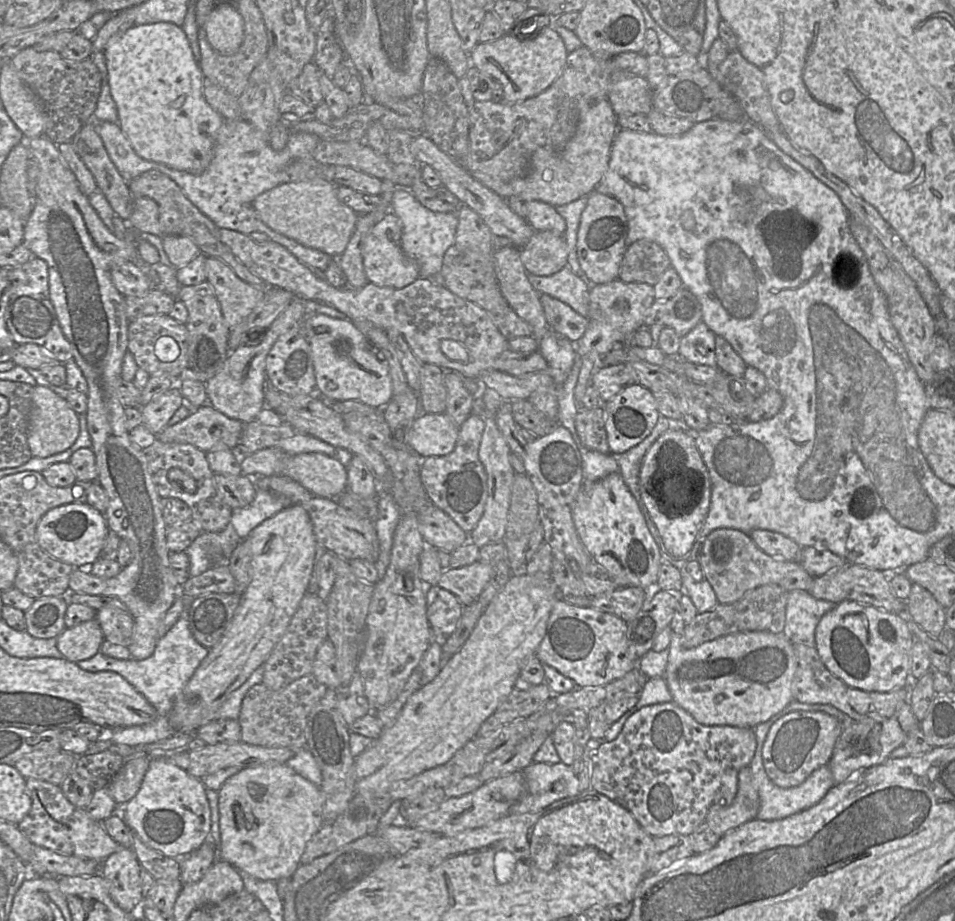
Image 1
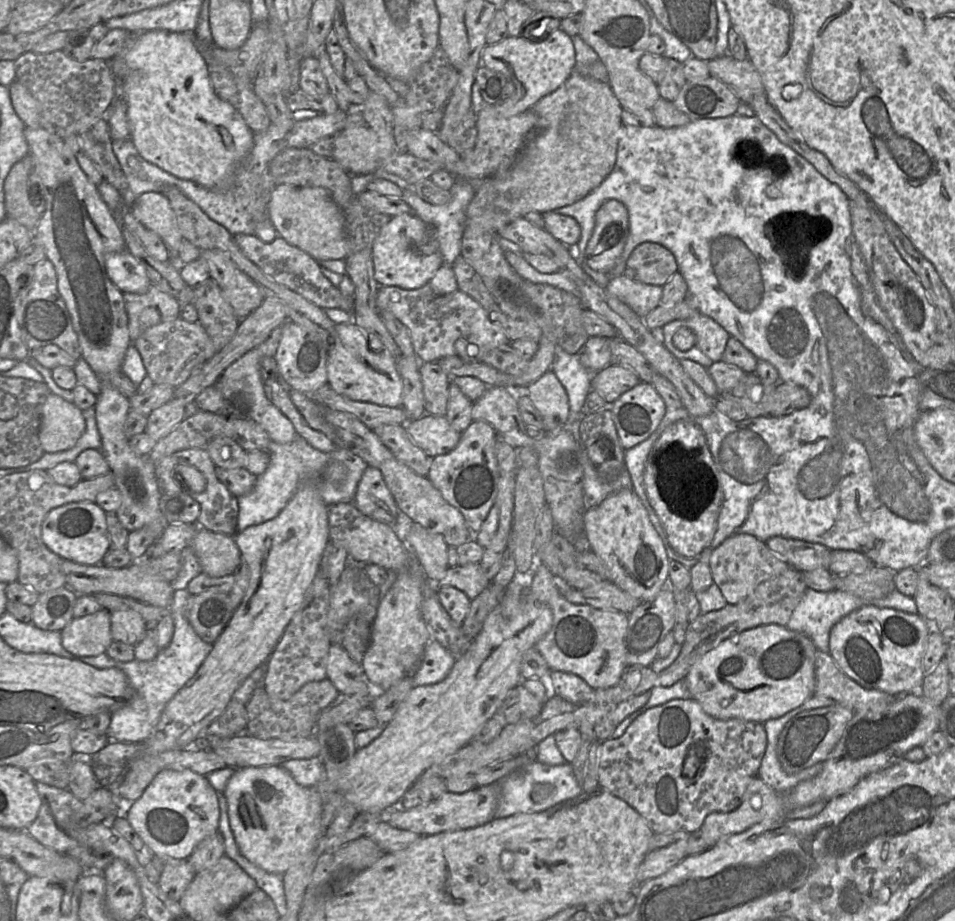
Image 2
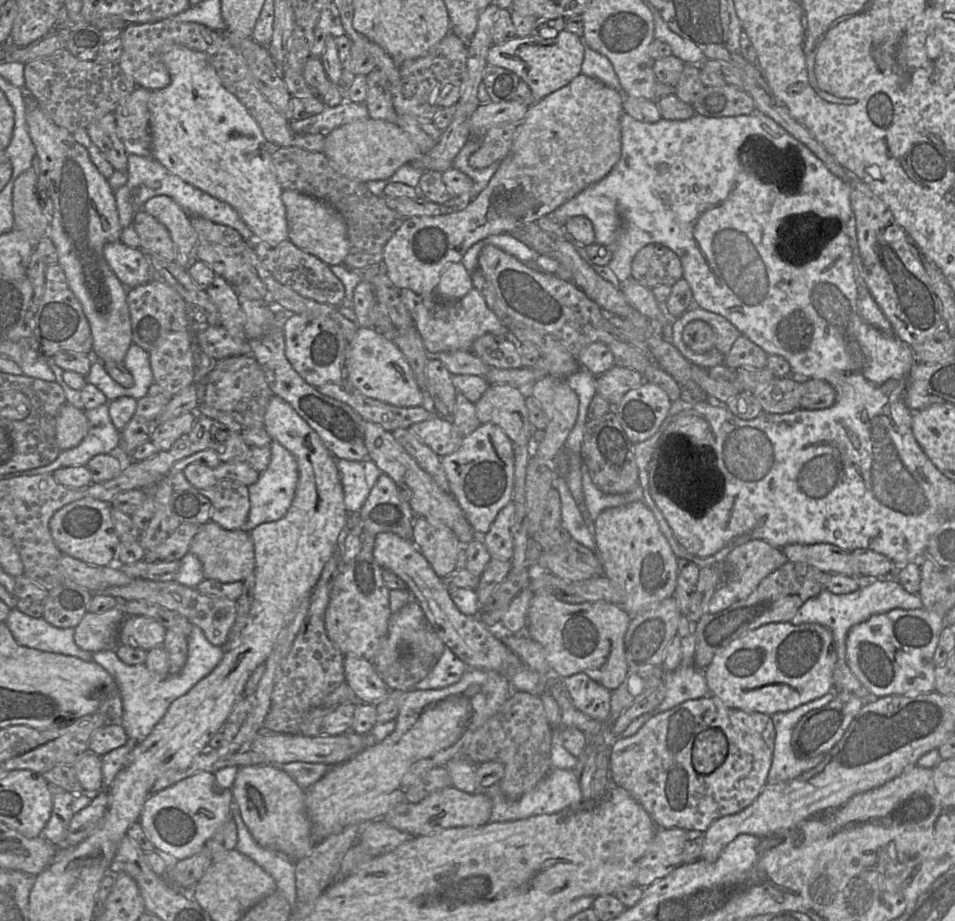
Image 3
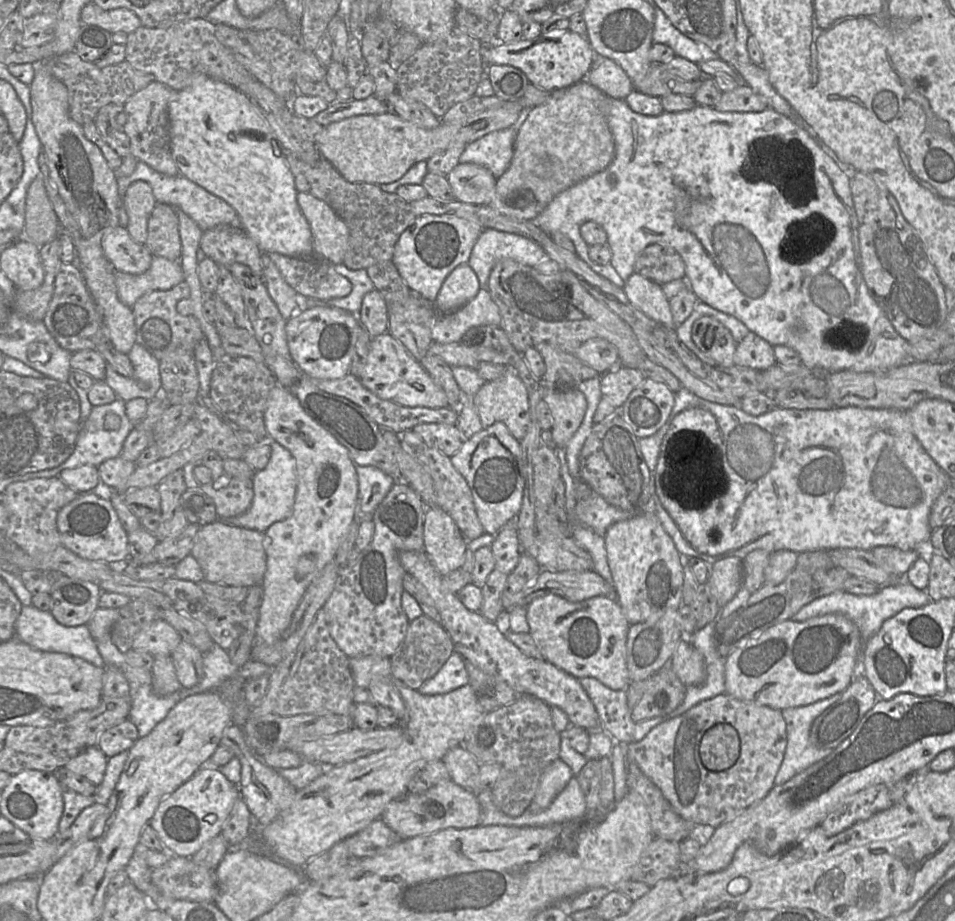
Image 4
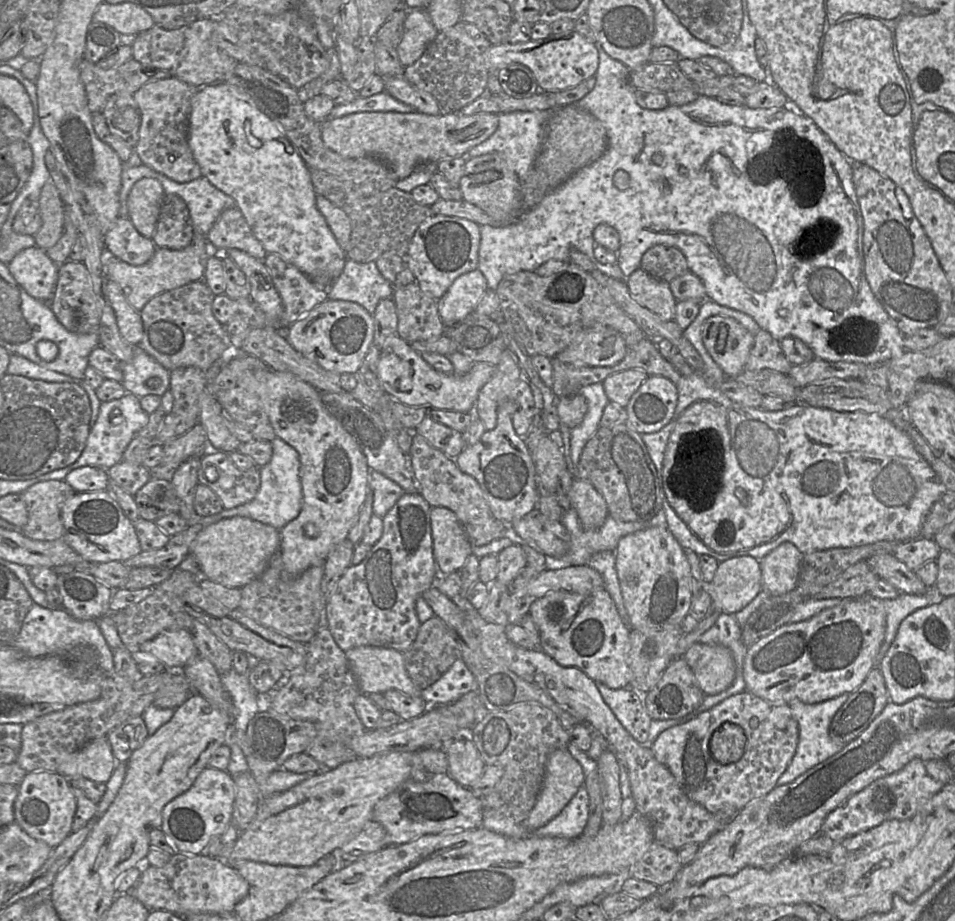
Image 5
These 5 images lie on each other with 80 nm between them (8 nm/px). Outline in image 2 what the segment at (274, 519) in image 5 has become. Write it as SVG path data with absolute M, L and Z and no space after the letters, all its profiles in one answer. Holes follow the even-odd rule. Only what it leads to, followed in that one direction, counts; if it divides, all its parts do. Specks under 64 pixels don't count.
M301 436L284 444L271 441L267 450L270 455L267 469L257 477L253 489L238 498L237 533L275 518L303 483L316 481L320 477L329 458L346 460L348 457L348 450L346 449L322 452L312 447Z

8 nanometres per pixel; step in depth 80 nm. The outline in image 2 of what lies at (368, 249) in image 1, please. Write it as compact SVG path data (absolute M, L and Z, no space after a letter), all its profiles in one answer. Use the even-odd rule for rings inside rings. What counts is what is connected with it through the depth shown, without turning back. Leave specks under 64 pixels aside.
M414 214L392 216L374 239L371 257L374 277L379 285L392 285L403 289L417 289L424 286L443 265L434 229Z

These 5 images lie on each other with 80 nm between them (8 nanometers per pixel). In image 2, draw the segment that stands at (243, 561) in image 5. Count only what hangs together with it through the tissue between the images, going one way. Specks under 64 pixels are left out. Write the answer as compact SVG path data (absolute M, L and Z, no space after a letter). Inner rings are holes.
M199 528L191 547L202 571L210 577L233 575L240 567L241 553L235 537Z

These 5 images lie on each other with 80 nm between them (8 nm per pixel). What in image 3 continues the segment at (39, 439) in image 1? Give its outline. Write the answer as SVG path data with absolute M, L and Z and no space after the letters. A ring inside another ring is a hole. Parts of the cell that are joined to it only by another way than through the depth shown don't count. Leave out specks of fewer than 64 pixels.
M66 403L57 417L56 441L61 451L77 446L88 433L84 411Z

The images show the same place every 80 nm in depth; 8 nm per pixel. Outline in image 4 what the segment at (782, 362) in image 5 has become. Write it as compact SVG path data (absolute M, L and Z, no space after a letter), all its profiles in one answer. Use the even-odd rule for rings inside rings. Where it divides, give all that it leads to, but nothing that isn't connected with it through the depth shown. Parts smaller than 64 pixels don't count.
M750 332L737 343L733 362L734 366L764 371L776 365L774 346Z

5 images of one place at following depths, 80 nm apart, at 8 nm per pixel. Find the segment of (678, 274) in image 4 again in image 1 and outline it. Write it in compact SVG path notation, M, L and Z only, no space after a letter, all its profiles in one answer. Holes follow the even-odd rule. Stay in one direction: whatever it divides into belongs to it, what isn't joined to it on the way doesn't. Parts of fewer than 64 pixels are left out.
M641 239L627 246L619 279L654 286L669 267L671 261L664 249L653 241Z

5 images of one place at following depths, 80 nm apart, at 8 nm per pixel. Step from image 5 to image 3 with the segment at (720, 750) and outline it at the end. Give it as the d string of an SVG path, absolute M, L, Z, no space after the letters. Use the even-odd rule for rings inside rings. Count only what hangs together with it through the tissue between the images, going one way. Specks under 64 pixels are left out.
M717 728L701 732L692 747L692 764L700 774L710 774L726 759L728 742L724 733Z

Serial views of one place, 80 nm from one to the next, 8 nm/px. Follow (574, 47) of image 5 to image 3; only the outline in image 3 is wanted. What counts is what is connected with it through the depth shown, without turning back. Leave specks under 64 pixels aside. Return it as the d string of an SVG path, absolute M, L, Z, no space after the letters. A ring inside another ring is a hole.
M562 30L554 38L549 39L516 37L491 46L487 52L487 63L506 68L519 76L529 86L537 102L564 87L581 73L585 47L582 37L567 30Z

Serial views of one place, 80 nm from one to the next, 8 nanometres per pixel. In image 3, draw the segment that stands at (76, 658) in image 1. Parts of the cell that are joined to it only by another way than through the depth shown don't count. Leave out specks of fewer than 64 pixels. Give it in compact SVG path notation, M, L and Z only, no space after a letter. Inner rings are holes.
M118 606L102 613L86 613L74 628L76 645L92 654L115 650L119 644L119 627L125 617L124 612Z

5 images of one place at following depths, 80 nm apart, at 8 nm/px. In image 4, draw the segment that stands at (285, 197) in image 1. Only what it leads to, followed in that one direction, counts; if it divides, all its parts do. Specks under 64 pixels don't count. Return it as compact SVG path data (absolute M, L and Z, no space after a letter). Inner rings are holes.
M298 192L296 199L311 229L314 255L333 265L343 263L349 240L347 224L327 203L311 194Z

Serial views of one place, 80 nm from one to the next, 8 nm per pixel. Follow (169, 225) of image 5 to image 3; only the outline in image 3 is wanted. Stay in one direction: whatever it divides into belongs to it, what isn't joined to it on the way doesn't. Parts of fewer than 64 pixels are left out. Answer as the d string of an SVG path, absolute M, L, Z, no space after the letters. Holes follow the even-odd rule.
M138 210L131 224L140 239L140 248L147 254L157 255L167 261L175 261L175 251L168 229L155 217Z

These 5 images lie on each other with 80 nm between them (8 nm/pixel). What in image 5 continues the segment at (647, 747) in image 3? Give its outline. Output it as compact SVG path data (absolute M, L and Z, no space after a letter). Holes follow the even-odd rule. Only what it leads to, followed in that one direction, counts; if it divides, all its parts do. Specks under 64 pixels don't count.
M748 691L732 695L713 708L700 713L688 722L668 728L651 743L650 748L658 762L665 765L683 792L710 813L731 820L747 804L767 795L793 759L799 741L799 727L789 704L774 704ZM724 723L739 726L746 736L743 756L735 763L722 765L711 756L709 745L712 734Z

